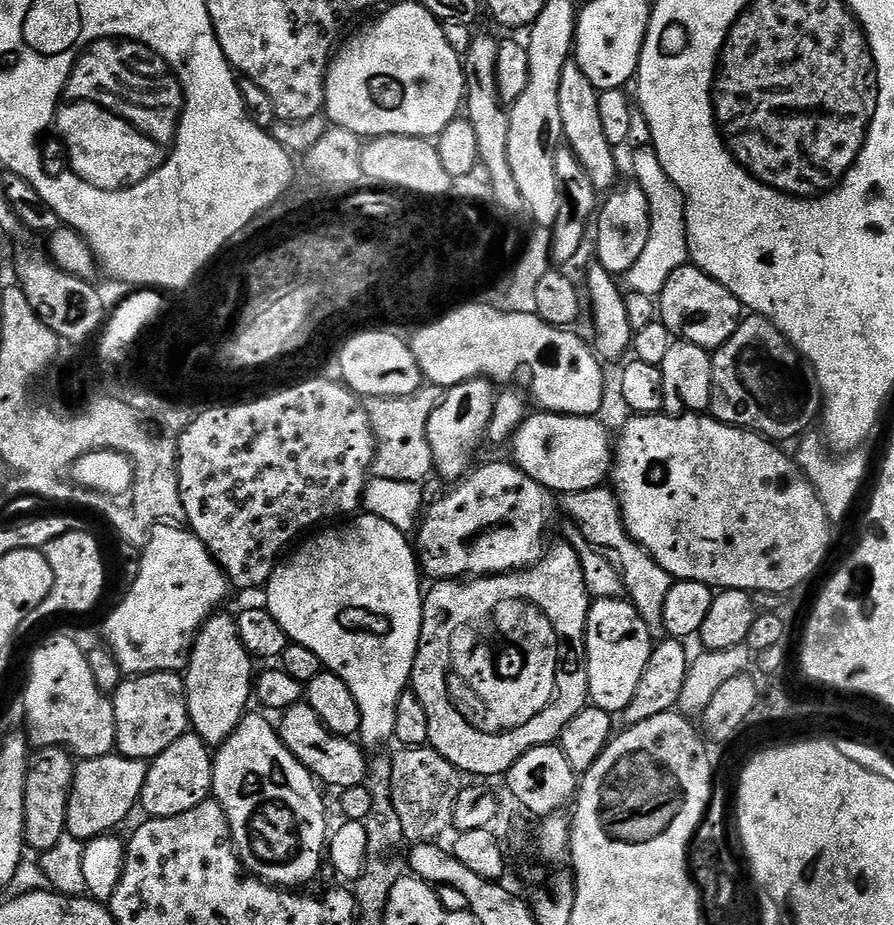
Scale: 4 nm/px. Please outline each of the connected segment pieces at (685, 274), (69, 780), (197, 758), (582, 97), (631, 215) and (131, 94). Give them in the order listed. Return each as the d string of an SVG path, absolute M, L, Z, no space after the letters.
M689 262L674 270L658 297L658 316L673 337L707 350L721 348L742 319L742 305L726 286Z
M41 748L31 757L24 791L24 842L31 851L33 848L36 854L44 853L56 846L58 840L67 833L66 810L70 802L70 790L74 782L76 766L77 761L65 748Z
M194 731L185 732L178 742L170 742L162 754L158 754L155 760L148 764L148 777L142 786L139 807L148 811L152 818L170 818L178 814L186 814L186 810L194 810L202 801L212 796L212 757L213 749Z
M569 62L562 70L562 78L558 87L559 109L563 122L564 137L567 147L578 157L582 168L586 171L598 192L611 191L618 180L618 164L614 156L613 145L606 141L602 129L602 118L599 117L598 98L600 93L582 74L582 70L575 64Z
M632 182L615 187L605 198L606 202L601 203L594 218L592 238L595 238L596 244L595 259L608 273L615 276L627 275L637 264L649 240L647 198L641 188Z
M95 40L76 59L60 104L184 106L184 91L168 63L138 40Z

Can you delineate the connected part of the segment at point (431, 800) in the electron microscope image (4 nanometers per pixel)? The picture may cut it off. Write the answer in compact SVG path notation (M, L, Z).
M406 746L397 749L392 756L392 798L394 808L402 825L402 832L409 843L431 843L437 841L446 830L451 829L453 806L464 787L462 774L452 763L430 746Z

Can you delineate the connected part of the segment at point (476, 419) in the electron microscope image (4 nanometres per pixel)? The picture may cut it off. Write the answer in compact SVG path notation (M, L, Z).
M483 378L467 380L445 391L442 402L436 407L434 414L430 414L430 422L426 426L432 451L432 466L437 477L440 475L444 480L459 482L469 475L473 467L472 455L480 440L482 444L488 435L488 423L492 421L497 395L493 381Z

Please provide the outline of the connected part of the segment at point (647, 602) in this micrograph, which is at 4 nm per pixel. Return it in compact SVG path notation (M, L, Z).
M601 486L590 490L563 493L558 500L558 508L566 514L569 521L581 528L582 534L589 540L590 546L604 555L616 568L623 584L623 591L627 599L638 610L642 622L654 634L664 627L662 609L666 606L666 594L670 594L674 577L644 549L641 544L634 542L620 516L620 503L616 499L615 491L611 487Z

